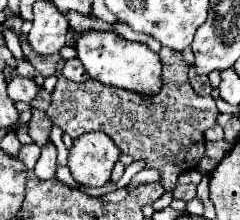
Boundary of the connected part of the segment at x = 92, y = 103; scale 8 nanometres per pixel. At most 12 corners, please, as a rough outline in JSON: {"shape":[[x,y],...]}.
{"shape":[[163,46],[152,99],[60,75],[46,115],[72,139],[104,131],[172,191],[220,111]]}

